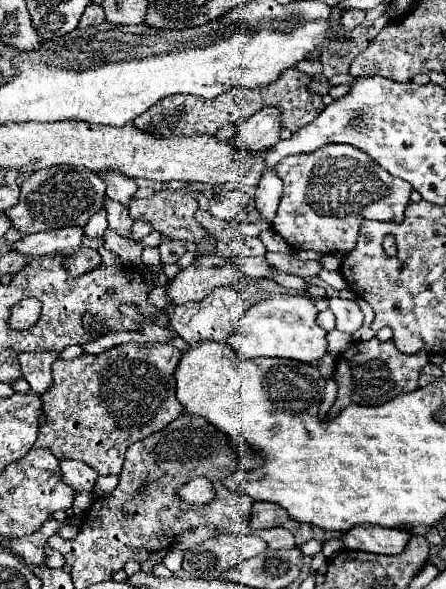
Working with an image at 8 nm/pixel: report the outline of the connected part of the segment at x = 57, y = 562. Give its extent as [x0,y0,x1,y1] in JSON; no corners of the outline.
[45,545,65,569]

